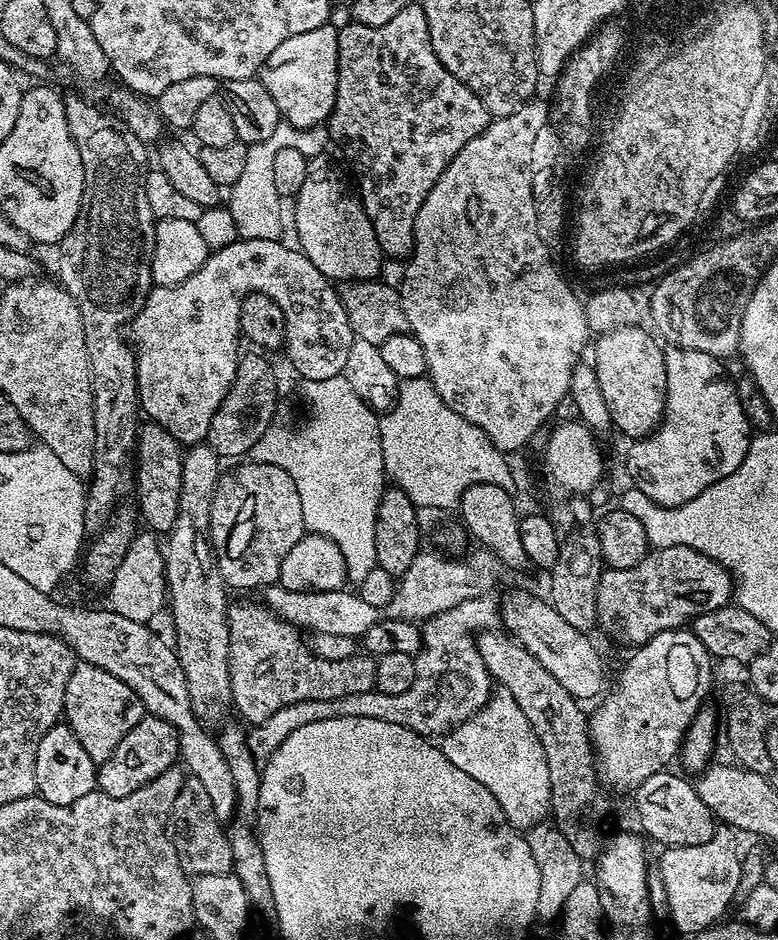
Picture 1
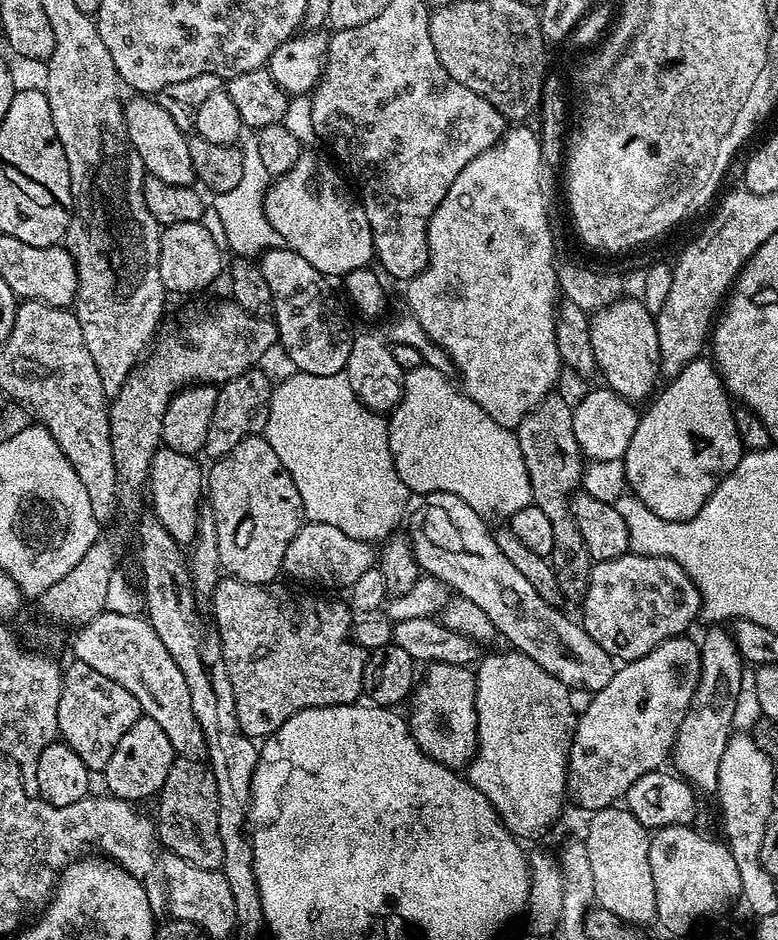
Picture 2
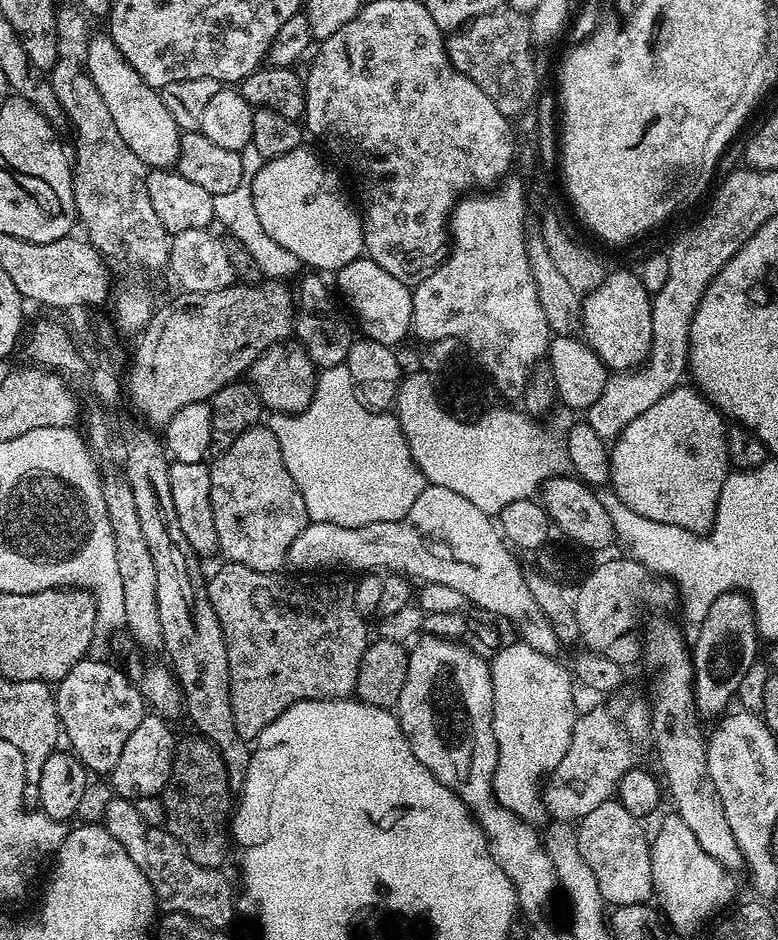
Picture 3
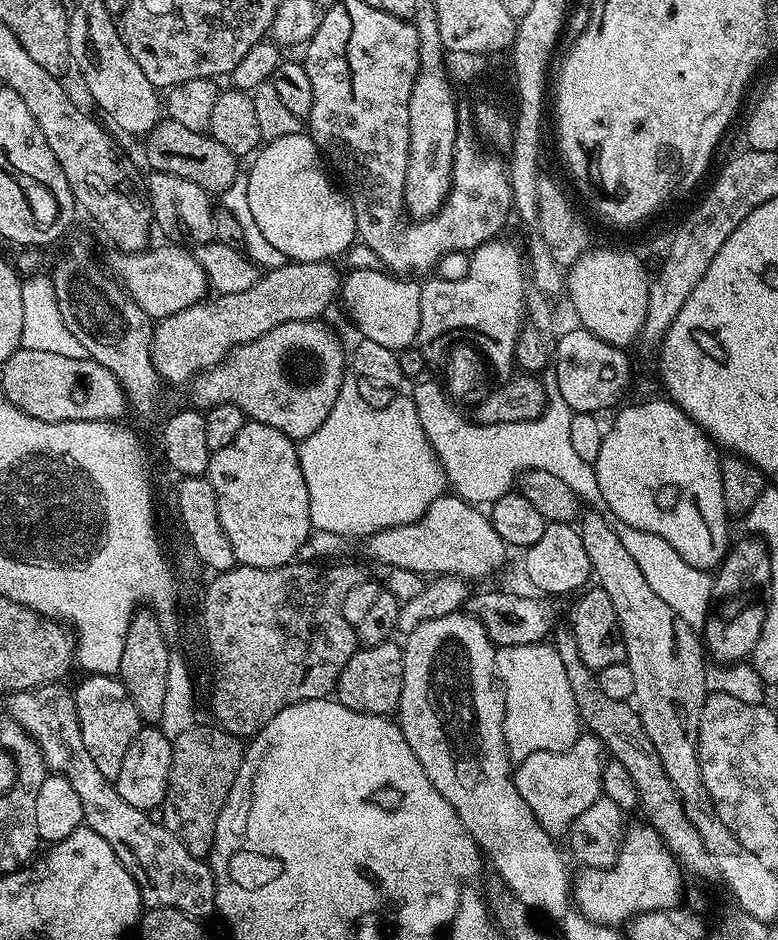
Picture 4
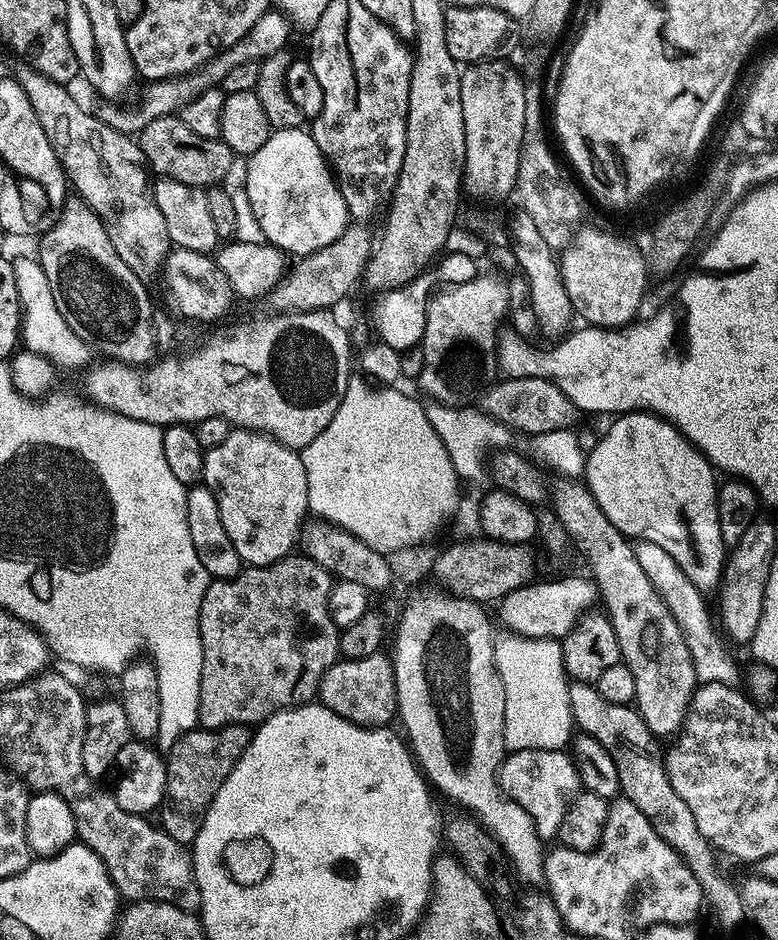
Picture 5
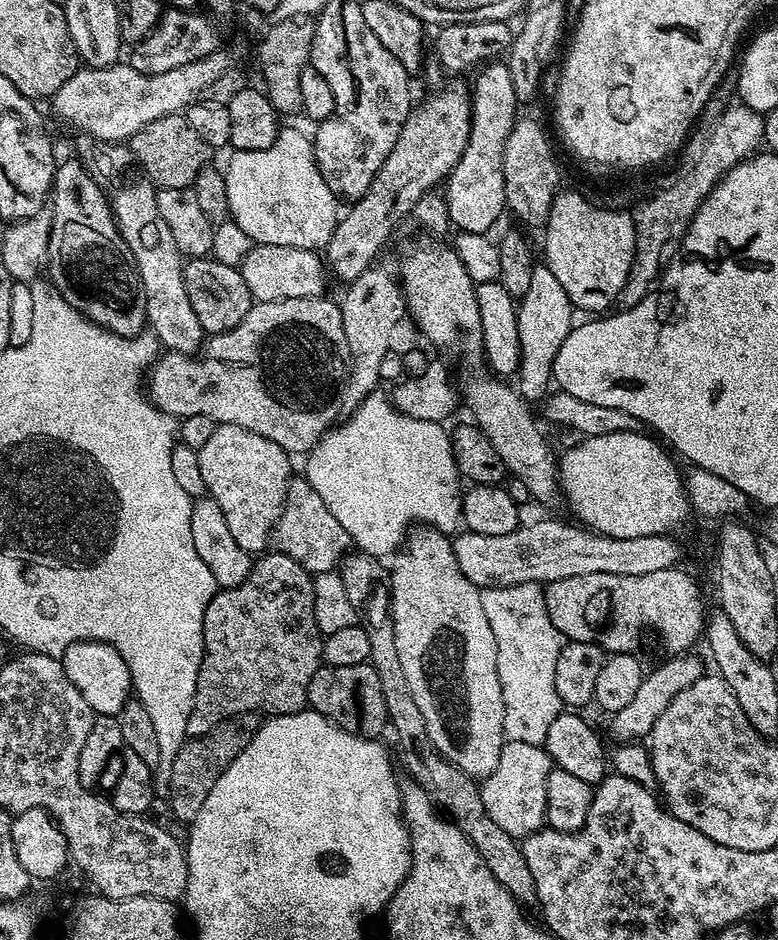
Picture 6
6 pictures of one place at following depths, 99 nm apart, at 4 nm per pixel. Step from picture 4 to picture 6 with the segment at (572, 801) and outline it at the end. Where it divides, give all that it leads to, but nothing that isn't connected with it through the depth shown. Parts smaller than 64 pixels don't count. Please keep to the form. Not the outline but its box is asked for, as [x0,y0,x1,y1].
[480,740,553,838]

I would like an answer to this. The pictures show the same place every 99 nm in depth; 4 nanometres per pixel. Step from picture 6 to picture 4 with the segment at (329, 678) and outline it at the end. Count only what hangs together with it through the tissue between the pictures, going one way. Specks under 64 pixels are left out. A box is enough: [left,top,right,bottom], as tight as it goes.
[334,639,404,717]

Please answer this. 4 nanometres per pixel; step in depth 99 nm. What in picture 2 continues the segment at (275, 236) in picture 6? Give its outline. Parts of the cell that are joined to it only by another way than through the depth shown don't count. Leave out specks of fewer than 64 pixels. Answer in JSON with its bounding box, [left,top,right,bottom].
[264,154,373,278]

